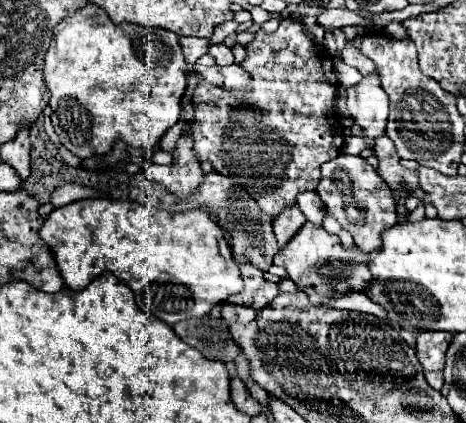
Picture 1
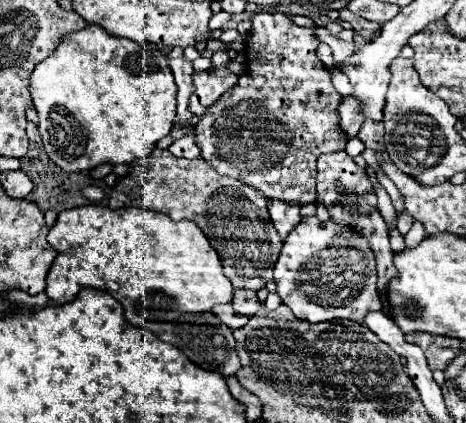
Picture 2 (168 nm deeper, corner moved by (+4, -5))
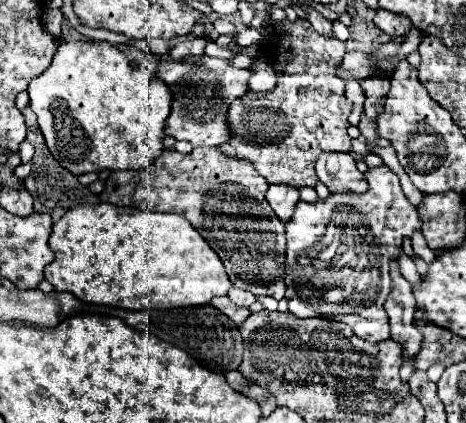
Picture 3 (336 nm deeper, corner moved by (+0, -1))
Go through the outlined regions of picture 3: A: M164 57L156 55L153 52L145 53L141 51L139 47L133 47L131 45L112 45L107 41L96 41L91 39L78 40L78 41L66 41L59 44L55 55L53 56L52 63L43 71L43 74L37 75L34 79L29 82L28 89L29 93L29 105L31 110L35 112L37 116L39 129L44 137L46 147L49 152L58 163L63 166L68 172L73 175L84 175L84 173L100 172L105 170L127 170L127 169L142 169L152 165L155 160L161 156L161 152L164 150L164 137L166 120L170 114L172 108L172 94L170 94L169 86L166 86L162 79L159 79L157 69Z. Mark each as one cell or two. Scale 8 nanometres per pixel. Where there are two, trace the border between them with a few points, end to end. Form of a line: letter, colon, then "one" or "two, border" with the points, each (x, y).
A: one

